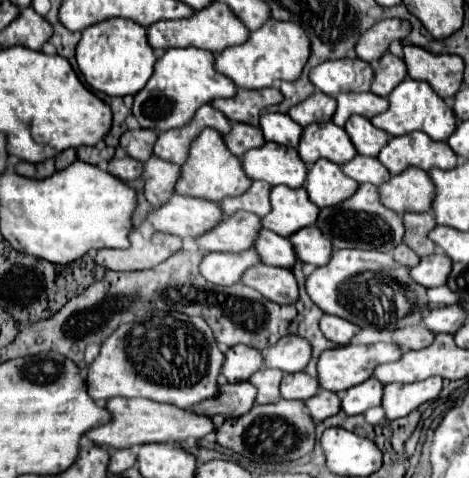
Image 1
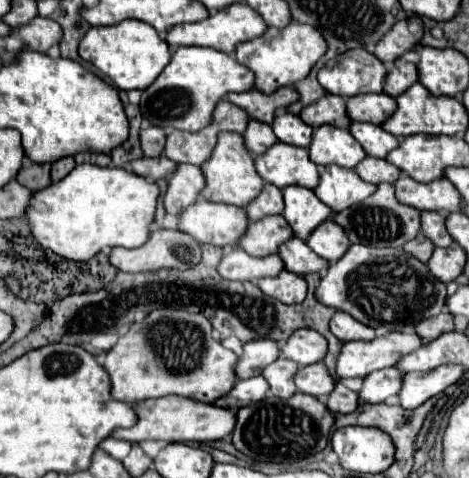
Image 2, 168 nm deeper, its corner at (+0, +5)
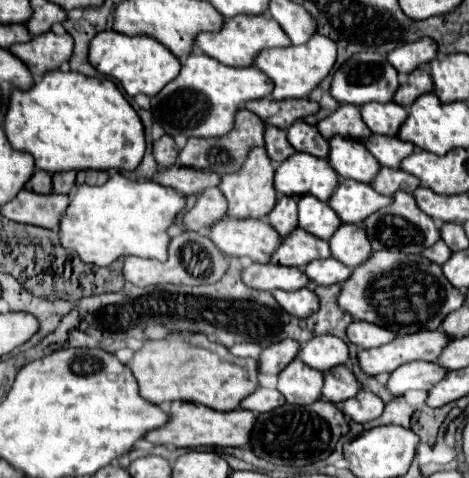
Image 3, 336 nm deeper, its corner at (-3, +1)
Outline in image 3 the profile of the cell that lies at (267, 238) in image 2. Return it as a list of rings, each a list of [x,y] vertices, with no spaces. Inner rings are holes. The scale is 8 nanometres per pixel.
[[[296,227],[288,233],[288,237],[282,237],[280,247],[276,247],[276,251],[270,257],[270,263],[294,265],[302,269],[312,259],[326,259],[326,257],[330,257],[328,243]]]

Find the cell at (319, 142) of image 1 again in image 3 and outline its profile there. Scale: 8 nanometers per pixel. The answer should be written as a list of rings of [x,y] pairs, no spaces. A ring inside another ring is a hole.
[[[340,135],[330,137],[328,163],[340,177],[350,177],[362,183],[370,183],[380,169],[380,163],[368,155],[368,149],[358,139],[346,139]]]

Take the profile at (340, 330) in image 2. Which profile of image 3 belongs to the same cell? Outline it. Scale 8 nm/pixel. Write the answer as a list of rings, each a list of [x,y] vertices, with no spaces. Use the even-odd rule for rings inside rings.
[[[352,321],[346,329],[348,339],[358,345],[360,349],[370,349],[370,347],[380,347],[388,341],[394,339],[394,333],[384,329],[384,327],[376,327],[372,323],[364,323],[364,321]]]

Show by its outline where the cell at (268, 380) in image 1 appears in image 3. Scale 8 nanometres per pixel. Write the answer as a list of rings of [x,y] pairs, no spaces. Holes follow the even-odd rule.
[[[294,359],[278,373],[278,391],[288,403],[308,405],[320,399],[322,373]]]

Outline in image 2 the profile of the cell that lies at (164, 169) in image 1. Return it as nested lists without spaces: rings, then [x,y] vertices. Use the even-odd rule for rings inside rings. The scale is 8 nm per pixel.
[[[179,165],[169,177],[169,189],[163,197],[165,209],[171,215],[179,215],[183,209],[193,205],[205,187],[203,171],[195,165]]]

